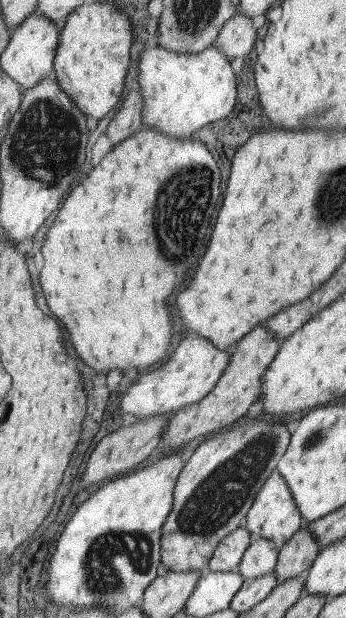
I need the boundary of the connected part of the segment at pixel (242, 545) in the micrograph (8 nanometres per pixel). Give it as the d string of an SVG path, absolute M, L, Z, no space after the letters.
M246 525L228 535L214 551L214 556L210 561L210 571L230 572L238 570L246 551L250 548L252 539L252 533Z

